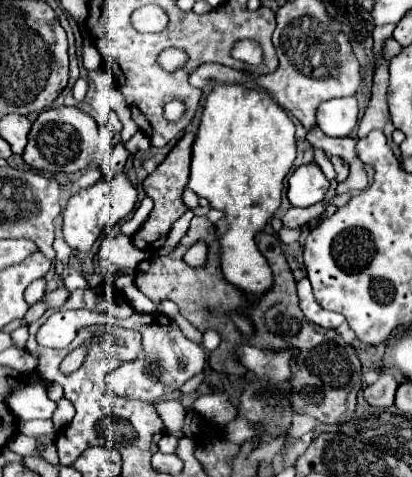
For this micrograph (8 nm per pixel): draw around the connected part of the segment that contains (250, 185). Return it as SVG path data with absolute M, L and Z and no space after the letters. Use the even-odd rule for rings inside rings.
M218 84L212 88L212 92L208 94L206 98L206 106L204 106L204 114L202 114L202 122L200 122L200 130L198 130L198 136L196 136L196 142L194 142L194 152L192 152L192 172L190 172L190 182L188 182L188 188L192 188L198 196L204 196L208 198L210 206L216 208L216 210L222 210L224 212L224 218L220 218L216 222L216 240L220 242L220 268L222 268L222 274L224 278L234 284L238 290L242 290L246 296L250 298L258 298L258 296L264 296L272 284L274 284L274 278L272 278L272 270L266 262L266 258L262 256L262 252L258 250L256 246L256 234L270 222L270 218L274 216L274 212L280 208L280 202L282 202L282 182L286 178L286 174L290 172L292 164L296 160L296 138L294 138L294 122L288 118L288 114L266 94L266 92L258 92L258 90L252 90L252 88L246 88L246 86L238 86L238 84Z

